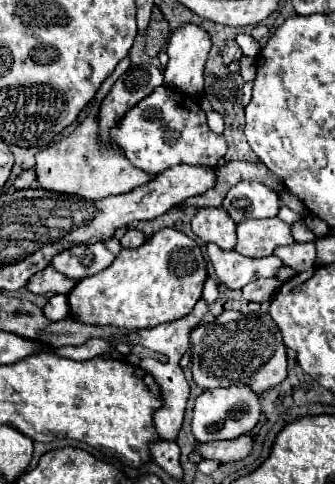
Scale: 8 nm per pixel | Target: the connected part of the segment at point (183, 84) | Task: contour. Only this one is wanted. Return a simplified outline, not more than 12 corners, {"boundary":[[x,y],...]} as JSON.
{"boundary":[[181,26],[169,40],[165,86],[203,96],[209,34]]}

